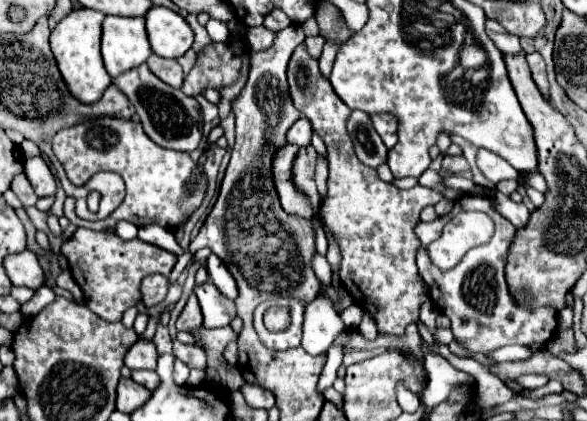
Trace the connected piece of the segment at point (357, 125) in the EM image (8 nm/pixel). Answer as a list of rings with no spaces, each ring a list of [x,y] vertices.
[[[353,111],[347,123],[347,131],[353,139],[359,161],[367,167],[379,167],[387,161],[387,147],[381,143],[377,131],[371,127],[371,119],[363,111]]]

